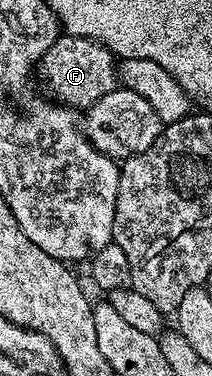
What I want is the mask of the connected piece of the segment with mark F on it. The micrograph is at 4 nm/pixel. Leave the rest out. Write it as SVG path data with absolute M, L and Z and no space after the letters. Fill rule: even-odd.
M62 34L42 54L38 65L38 80L48 87L47 95L55 103L63 104L73 110L87 110L98 102L98 98L106 98L118 86L118 60L106 46L94 42L90 38Z

